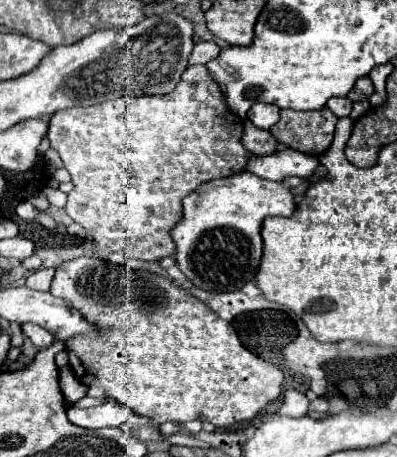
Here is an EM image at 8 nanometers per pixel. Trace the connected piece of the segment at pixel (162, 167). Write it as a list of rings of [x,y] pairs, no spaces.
[[[196,64],[182,72],[178,86],[168,94],[122,96],[94,106],[60,110],[52,116],[46,138],[72,174],[74,190],[68,194],[66,214],[90,234],[94,254],[106,258],[118,252],[126,258],[158,262],[174,256],[176,246],[170,230],[182,220],[182,198],[208,180],[242,172],[246,162],[254,158],[242,146],[242,130],[242,120],[228,110],[224,92],[210,78],[206,64]]]

